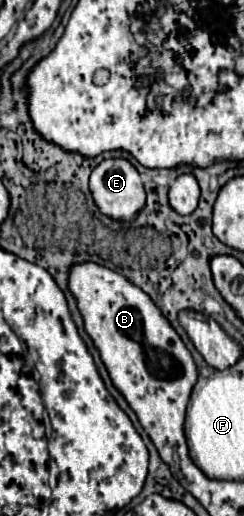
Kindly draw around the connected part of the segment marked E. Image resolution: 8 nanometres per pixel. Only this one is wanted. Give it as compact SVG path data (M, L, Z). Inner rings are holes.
M126 159L102 161L90 175L90 193L92 193L94 205L100 209L100 213L112 217L114 221L124 221L124 223L134 221L146 203L146 193L144 193L140 175Z

